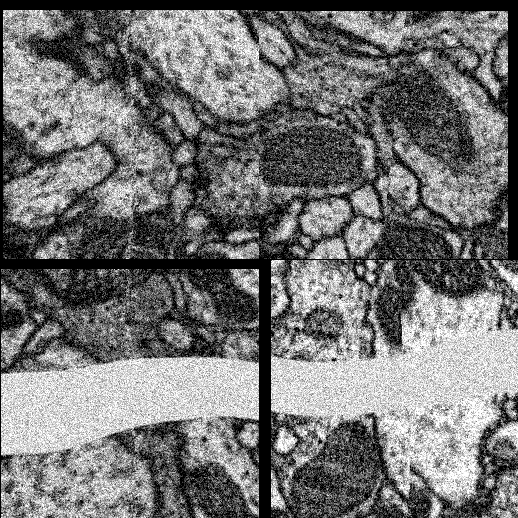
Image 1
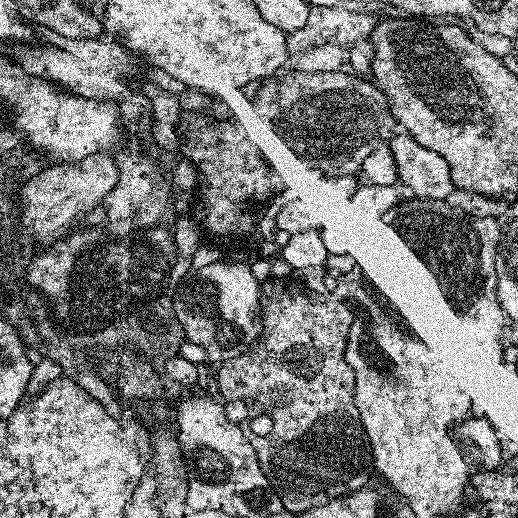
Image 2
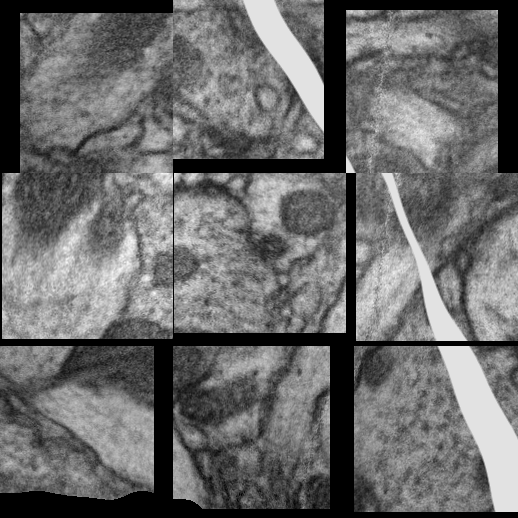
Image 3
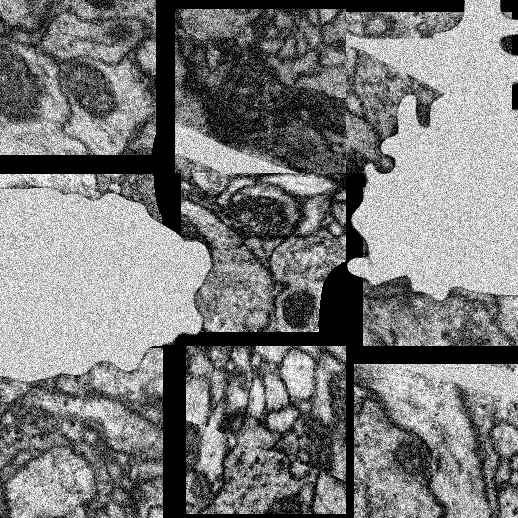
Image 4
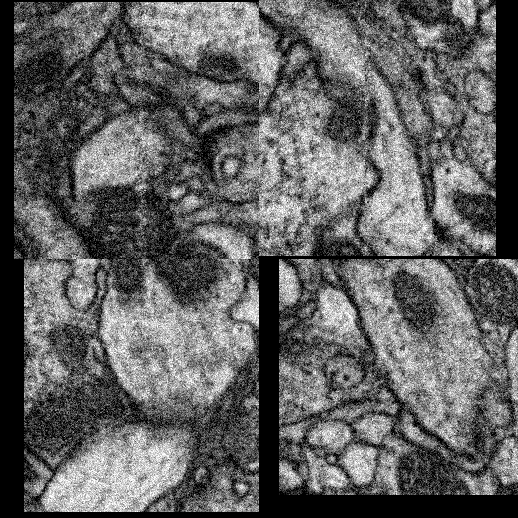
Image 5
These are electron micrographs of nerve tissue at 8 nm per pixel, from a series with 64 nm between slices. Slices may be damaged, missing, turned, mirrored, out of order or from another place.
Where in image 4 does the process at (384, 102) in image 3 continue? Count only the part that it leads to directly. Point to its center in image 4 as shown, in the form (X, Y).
(50, 485)

